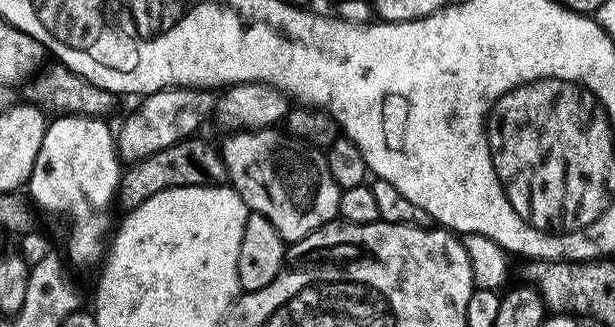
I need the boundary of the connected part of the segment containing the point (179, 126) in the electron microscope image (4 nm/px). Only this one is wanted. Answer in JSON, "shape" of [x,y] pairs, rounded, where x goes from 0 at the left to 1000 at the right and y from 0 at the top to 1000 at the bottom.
{"shape":[[[275,266],[270,278],[254,278],[226,306],[221,339],[202,364],[195,401],[187,404],[185,440],[190,477],[203,502],[213,505],[223,489],[244,480],[259,459],[281,446],[301,425],[317,416],[332,361],[340,361],[348,327],[348,303],[337,275],[307,272],[304,266]]]}

